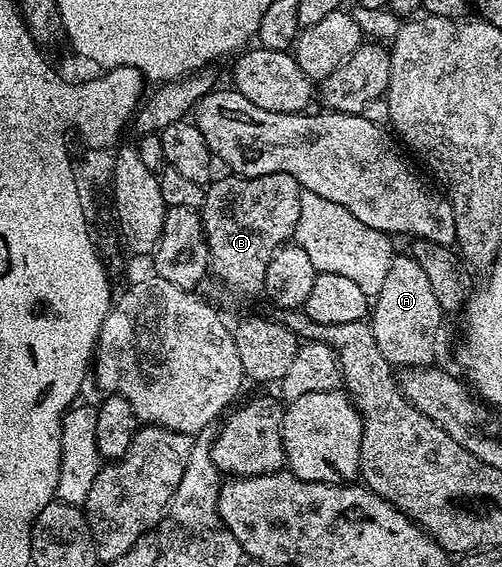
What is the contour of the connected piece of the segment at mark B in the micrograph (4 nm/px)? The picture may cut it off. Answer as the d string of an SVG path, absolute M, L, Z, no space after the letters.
M288 173L264 174L263 177L244 177L226 174L223 180L215 179L206 188L206 197L200 209L202 229L206 235L206 245L210 251L209 271L222 279L226 288L231 288L238 296L254 296L264 289L264 274L272 254L281 244L294 236L300 218L300 198L304 189L296 178Z

